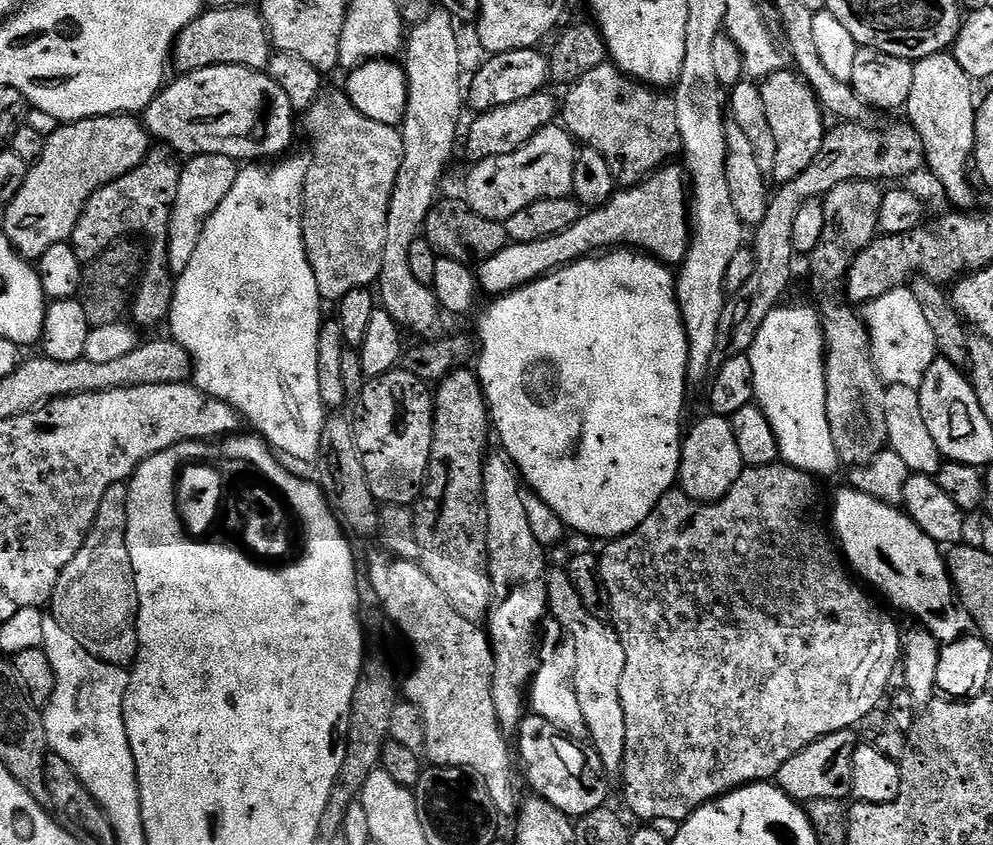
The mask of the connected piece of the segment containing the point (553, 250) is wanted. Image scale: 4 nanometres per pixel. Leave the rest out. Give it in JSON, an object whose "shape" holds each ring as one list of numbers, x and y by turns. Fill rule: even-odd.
{"shape":[[672,162,633,188,613,192,606,203,585,211,578,222,574,222,570,230,562,230,562,234,534,240,531,244,508,243,494,258,479,265,478,284,484,287,488,298,507,296,567,264,576,264,609,250,635,250,662,264,679,266,684,263,691,241,690,184,685,169]]}

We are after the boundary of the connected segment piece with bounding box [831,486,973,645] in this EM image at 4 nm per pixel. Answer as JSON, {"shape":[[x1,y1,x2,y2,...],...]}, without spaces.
{"shape":[[845,486,832,504,832,528,847,567,861,581,869,580,894,607,909,612,933,640,941,645,955,644,969,635,972,618,958,603,941,545,935,544,907,512]]}

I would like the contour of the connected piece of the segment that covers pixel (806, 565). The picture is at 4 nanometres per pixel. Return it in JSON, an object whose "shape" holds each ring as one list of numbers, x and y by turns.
{"shape":[[783,462,767,464,761,468,745,467,744,473,738,478,738,482,734,484,723,499,716,501,714,504,700,504,696,500,691,500,689,496,679,490,666,493,658,502,658,506,654,506,654,510,648,515,646,522,642,522,627,536,613,539,609,543,612,545,605,552,602,552,600,556,600,580,604,583,604,588,608,592,610,620,620,636,625,654,622,682,620,683,620,701,622,702,622,710,626,714,626,746,624,747,624,763,622,765,624,800,628,803,629,810,640,819,640,822,655,822,657,820,683,822,696,813,704,804,708,804,711,800,719,800,721,796,733,792,735,788,743,788,746,784,771,781,778,774,778,770,782,770,782,766,786,766,786,762,790,762,790,758,794,758,794,754,806,750,806,746,810,746,815,740,820,740,824,736,841,732,847,728,855,729,862,722,862,718,866,718,866,714,870,714,874,709,881,707,882,701,880,699,884,696,884,690,878,684,872,686,870,680,875,670,882,669,888,660,892,664,896,663,897,665,899,663,902,656,902,632,900,636,899,626,878,605,872,604,871,598,859,588,861,585,850,575,833,537,827,531,824,533,814,521,807,520,804,517,804,508,812,508,816,504,816,484,818,484,817,477,813,476,812,473,804,472,800,468,791,468,790,465]]}

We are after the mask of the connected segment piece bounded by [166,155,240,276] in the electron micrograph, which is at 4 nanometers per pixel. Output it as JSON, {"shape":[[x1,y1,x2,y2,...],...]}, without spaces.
{"shape":[[200,155,191,157,181,169,178,197,172,207,170,226,168,227,166,266,169,272,177,276,186,270,194,251,198,248,205,222,210,214,221,205,226,198,239,172,237,161,226,158,225,155]]}

